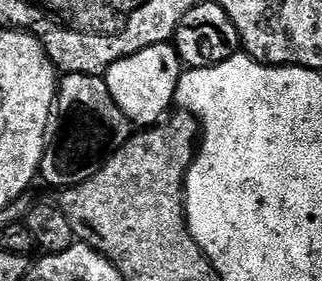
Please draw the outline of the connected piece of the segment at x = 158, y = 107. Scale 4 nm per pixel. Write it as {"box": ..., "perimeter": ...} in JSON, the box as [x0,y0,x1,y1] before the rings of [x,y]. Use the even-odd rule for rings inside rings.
{"box":[103,43,182,127],"perimeter":[[[165,43],[151,45],[134,55],[124,57],[109,67],[103,78],[110,87],[110,95],[114,95],[114,103],[122,107],[133,126],[151,127],[165,116],[163,113],[168,108],[173,108],[181,72],[182,62],[176,53],[175,44]]]}

